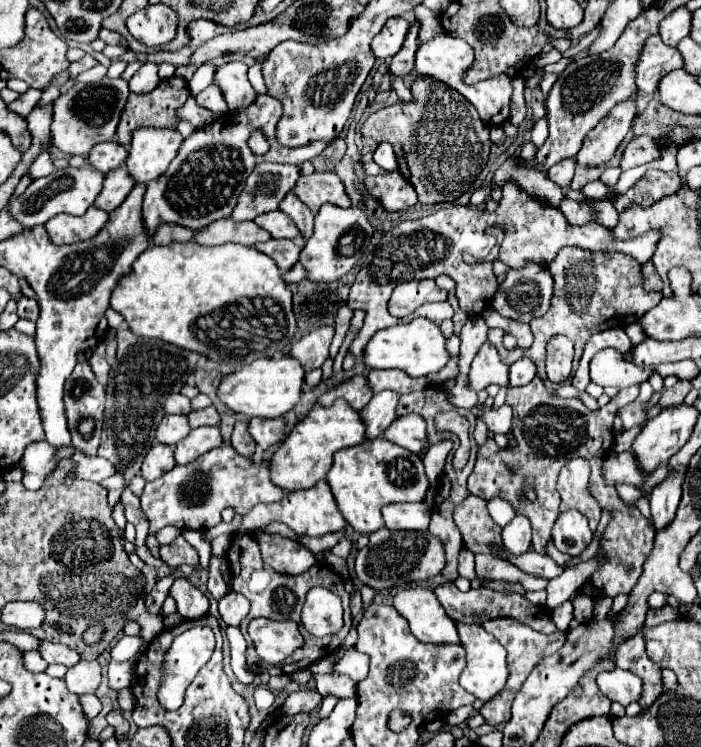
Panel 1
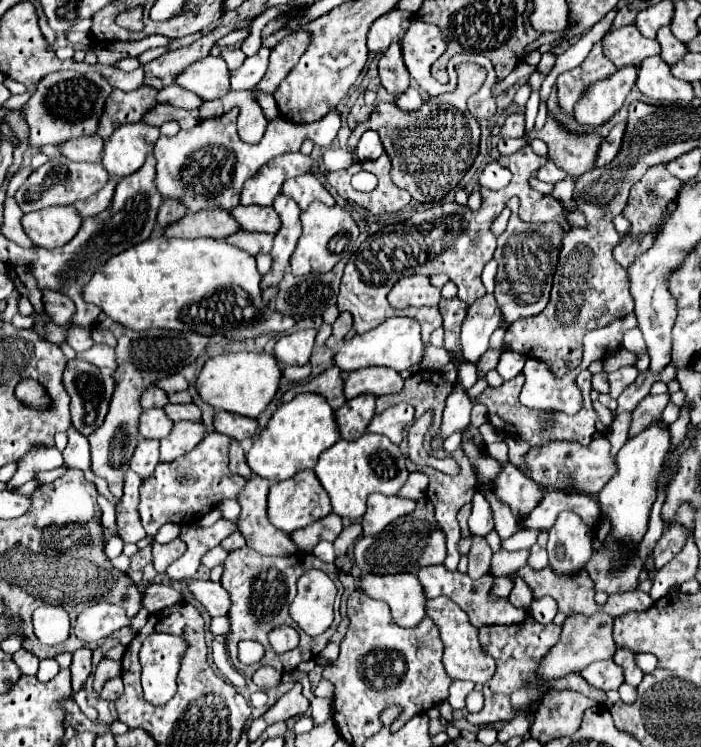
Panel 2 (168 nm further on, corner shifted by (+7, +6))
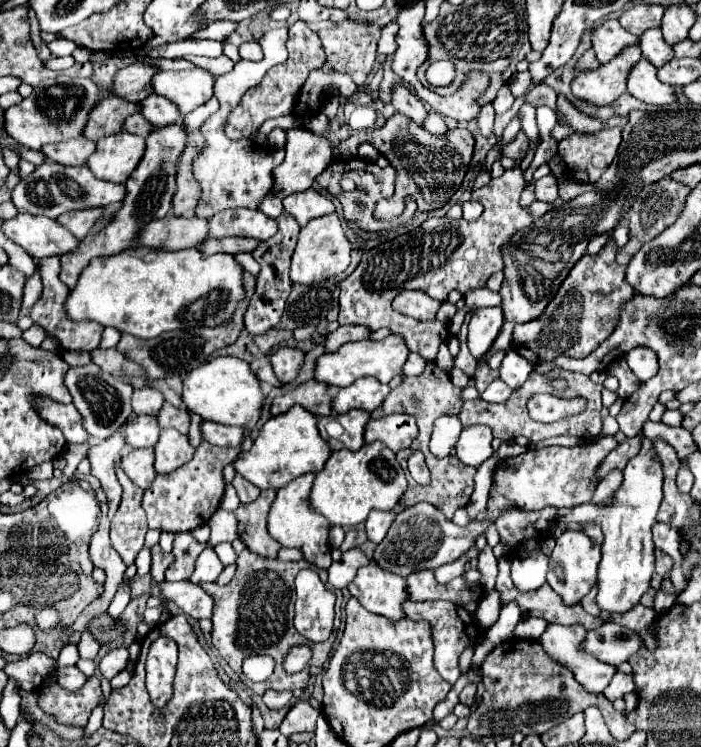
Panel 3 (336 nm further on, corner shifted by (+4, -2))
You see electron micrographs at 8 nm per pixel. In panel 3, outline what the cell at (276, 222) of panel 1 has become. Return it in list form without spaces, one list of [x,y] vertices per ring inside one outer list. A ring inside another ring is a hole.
[[[227,209],[211,219],[211,237],[253,237],[267,241],[277,231],[277,221],[253,209]]]

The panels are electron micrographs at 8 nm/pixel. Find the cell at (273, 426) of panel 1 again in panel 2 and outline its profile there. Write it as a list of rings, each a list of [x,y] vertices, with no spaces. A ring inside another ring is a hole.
[[[218,411],[214,415],[214,429],[222,435],[228,435],[234,441],[242,441],[248,437],[254,437],[254,433],[258,429],[258,421],[250,419],[250,417],[236,417],[232,413]]]

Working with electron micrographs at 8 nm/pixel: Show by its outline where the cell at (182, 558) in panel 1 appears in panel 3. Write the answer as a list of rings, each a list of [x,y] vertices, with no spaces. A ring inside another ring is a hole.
[[[155,545],[155,547],[151,549],[151,557],[153,557],[153,561],[151,561],[151,577],[153,577],[157,583],[161,583],[161,581],[165,579],[165,571],[169,569],[169,565],[171,565],[171,561],[173,561],[173,553],[163,553],[161,547]]]

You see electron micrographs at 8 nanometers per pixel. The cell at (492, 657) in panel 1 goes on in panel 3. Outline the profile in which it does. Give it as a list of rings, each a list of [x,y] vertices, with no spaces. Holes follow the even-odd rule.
[[[405,601],[407,605],[403,605],[405,613],[409,619],[425,619],[431,629],[433,629],[433,643],[435,643],[435,667],[439,671],[439,675],[447,681],[447,683],[455,683],[459,679],[459,653],[463,653],[465,647],[475,645],[475,637],[479,637],[479,627],[475,625],[473,617],[461,609],[459,605],[453,605],[449,601]]]

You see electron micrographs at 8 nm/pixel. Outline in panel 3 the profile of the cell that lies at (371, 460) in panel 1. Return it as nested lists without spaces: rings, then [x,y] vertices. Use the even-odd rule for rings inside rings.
[[[381,441],[363,445],[359,451],[333,451],[323,471],[315,475],[311,505],[331,525],[355,527],[363,523],[371,509],[393,509],[407,491],[405,471],[395,459],[395,453]]]

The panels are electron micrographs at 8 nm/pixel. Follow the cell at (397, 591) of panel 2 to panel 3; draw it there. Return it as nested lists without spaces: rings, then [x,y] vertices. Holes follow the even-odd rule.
[[[365,565],[349,583],[349,591],[359,603],[391,621],[405,619],[403,603],[407,601],[407,581],[395,573],[387,573],[377,565]]]

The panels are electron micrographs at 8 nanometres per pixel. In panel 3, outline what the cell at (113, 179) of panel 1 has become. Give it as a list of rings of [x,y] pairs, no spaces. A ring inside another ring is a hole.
[[[85,209],[85,211],[71,211],[71,213],[63,213],[61,217],[57,217],[57,221],[67,227],[77,239],[83,239],[87,233],[91,233],[91,229],[95,227],[95,221],[99,221],[99,217],[103,217],[105,209]]]

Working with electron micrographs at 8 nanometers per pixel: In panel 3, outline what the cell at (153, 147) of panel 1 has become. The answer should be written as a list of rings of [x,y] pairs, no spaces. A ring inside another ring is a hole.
[[[119,131],[97,141],[97,151],[87,159],[87,165],[99,179],[125,183],[143,159],[143,149],[145,137]]]

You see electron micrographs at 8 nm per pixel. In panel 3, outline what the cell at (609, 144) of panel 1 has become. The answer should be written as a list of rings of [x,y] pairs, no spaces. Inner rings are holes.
[[[627,47],[619,57],[601,65],[597,71],[585,71],[571,83],[575,97],[591,107],[613,105],[627,91],[627,73],[641,59],[639,47]]]

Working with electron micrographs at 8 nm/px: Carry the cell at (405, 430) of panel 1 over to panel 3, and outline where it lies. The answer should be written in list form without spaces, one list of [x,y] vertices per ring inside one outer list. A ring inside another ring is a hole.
[[[405,413],[387,415],[377,421],[371,419],[365,427],[365,443],[383,441],[395,453],[409,447],[415,435],[417,435],[415,417],[405,415]]]

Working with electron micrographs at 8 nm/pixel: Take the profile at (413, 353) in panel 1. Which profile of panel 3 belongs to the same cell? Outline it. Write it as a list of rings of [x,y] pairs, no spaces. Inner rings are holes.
[[[391,333],[389,337],[381,341],[365,339],[365,341],[355,341],[355,343],[345,343],[341,345],[335,353],[325,353],[317,359],[315,367],[315,379],[325,381],[327,385],[337,385],[337,387],[347,387],[359,377],[377,377],[381,383],[389,383],[395,375],[403,373],[403,365],[407,363],[409,347],[403,341],[403,337]]]

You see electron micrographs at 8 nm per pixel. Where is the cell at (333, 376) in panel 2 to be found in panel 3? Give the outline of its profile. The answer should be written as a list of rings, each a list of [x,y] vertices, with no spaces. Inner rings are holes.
[[[311,379],[303,385],[297,385],[289,393],[285,393],[283,397],[277,397],[271,405],[271,415],[281,415],[293,405],[301,405],[307,411],[311,411],[315,415],[321,415],[321,417],[323,415],[333,415],[333,401],[329,397],[327,385],[323,385],[323,381]]]

